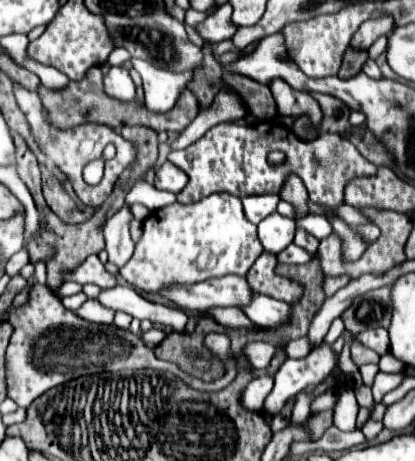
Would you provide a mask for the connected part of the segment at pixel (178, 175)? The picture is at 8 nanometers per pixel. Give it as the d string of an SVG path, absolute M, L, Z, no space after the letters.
M165 161L157 169L157 175L155 175L155 187L157 189L165 189L165 191L171 191L171 193L179 193L185 185L187 185L187 175L179 167L175 167L173 163Z

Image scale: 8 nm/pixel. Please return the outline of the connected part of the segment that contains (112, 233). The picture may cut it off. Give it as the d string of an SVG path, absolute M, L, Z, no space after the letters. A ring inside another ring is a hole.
M125 203L107 223L105 223L105 251L109 253L109 261L113 261L117 267L123 267L129 257L133 255L133 241L129 237L129 223L133 215L129 205Z

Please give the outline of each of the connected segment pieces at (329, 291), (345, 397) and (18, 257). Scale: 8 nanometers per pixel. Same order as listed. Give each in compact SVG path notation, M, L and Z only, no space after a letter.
M339 275L339 277L325 277L325 283L323 283L323 289L325 289L325 295L331 297L337 289L345 287L349 283L349 277L347 275Z
M347 385L341 387L341 393L335 405L333 425L339 427L341 431L353 431L357 411L359 411L359 405L357 405L357 399L355 399L355 391Z
M21 249L19 253L15 253L15 255L9 259L9 263L7 263L7 275L9 275L9 277L15 277L15 275L21 271L21 267L27 265L27 263L29 263L29 253L27 253L25 249Z

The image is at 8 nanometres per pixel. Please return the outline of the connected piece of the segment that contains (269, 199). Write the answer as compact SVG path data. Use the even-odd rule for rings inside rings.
M265 195L265 197L243 197L243 209L251 223L261 223L267 215L275 213L279 203L279 195Z

